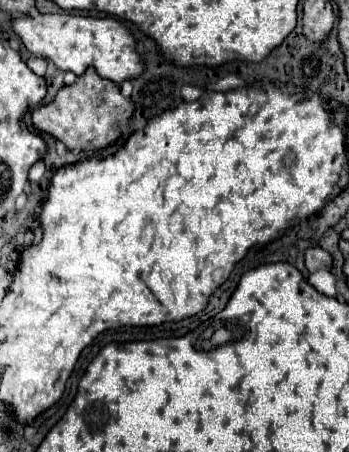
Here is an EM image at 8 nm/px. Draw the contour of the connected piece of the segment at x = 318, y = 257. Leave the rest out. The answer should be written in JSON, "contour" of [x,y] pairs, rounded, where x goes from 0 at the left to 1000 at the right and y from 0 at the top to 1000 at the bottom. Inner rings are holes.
{"contour":[[[900,544],[900,549],[883,549],[877,553],[877,593],[888,597],[888,602],[905,602],[905,597],[917,597],[917,593],[946,593],[951,588],[951,566],[934,558],[934,553],[923,553],[917,544]]]}

